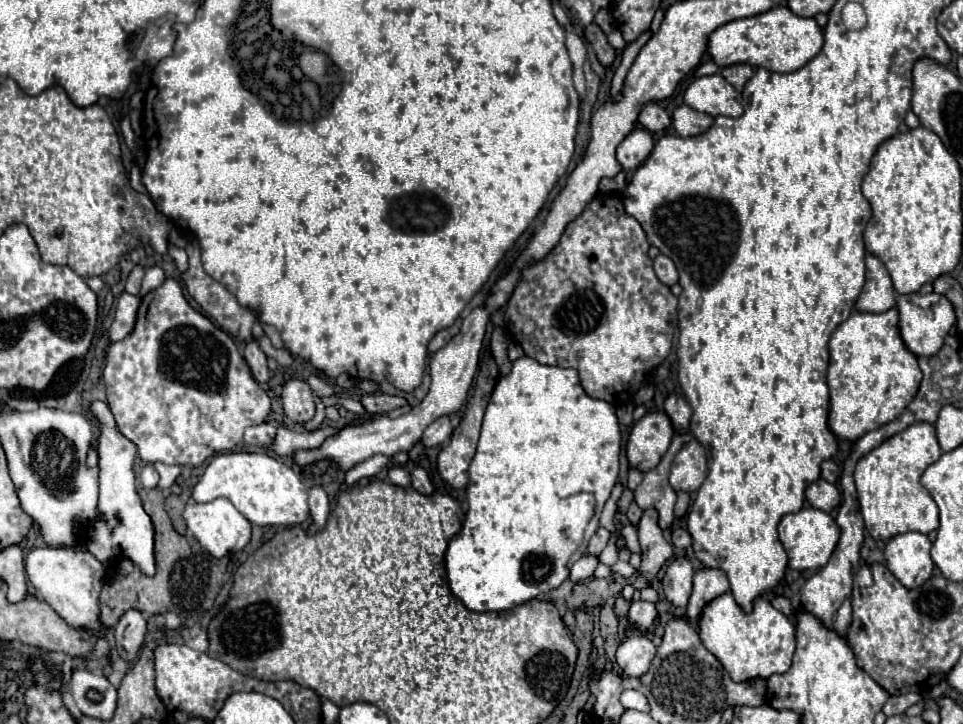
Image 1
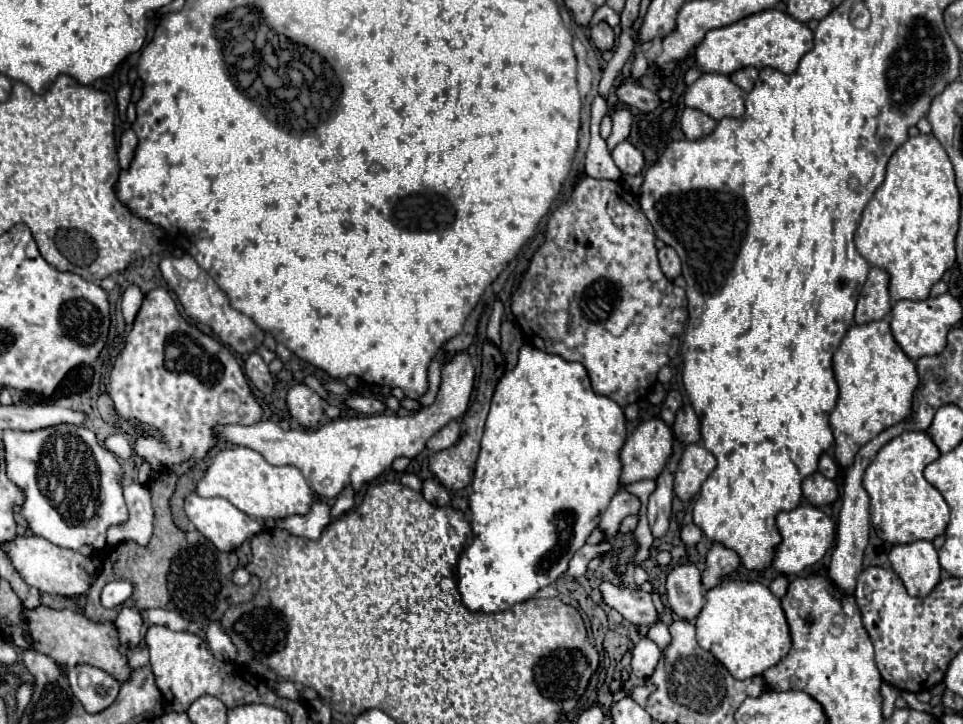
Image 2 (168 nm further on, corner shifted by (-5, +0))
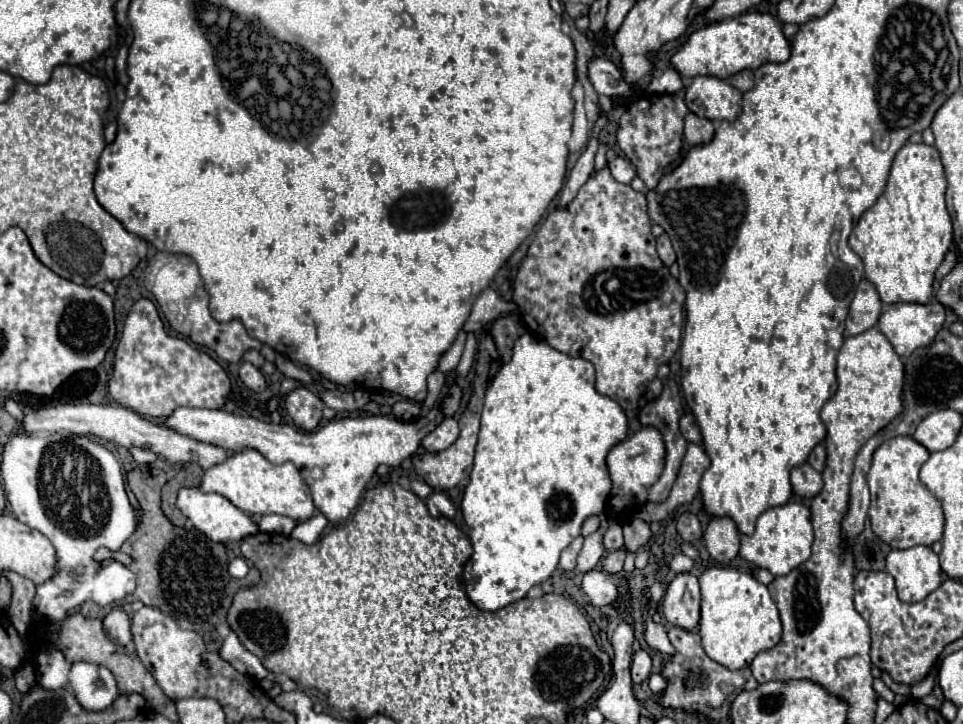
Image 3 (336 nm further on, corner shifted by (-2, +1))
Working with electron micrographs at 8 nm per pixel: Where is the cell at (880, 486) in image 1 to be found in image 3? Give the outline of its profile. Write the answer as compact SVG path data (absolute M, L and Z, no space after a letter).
M894 437L884 441L872 459L868 471L868 485L872 493L870 521L872 531L888 543L892 549L910 549L916 545L932 545L942 539L944 513L940 501L918 479L922 463L930 457L930 451L914 437Z

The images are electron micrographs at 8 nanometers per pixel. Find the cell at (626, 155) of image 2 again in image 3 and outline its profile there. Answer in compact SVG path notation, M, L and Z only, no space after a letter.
M612 157L610 159L610 171L612 171L614 179L620 183L630 183L636 177L636 169L626 157Z

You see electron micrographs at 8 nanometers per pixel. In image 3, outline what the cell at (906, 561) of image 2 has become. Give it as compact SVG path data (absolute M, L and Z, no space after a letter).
M924 545L892 549L886 557L886 571L896 579L898 597L906 603L922 601L942 583L938 555Z

